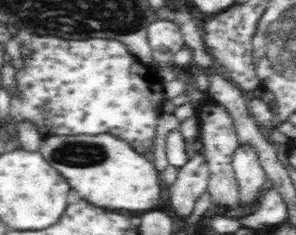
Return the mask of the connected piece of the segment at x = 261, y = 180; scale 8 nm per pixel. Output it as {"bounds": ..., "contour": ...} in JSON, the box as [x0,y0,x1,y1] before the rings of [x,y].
{"bounds":[232,146,267,219],"contour":[[[239,146],[234,153],[232,159],[232,168],[234,171],[235,180],[237,183],[239,193],[239,207],[236,216],[245,219],[249,217],[261,205],[261,201],[265,197],[266,191],[263,190],[265,183],[267,183],[267,176],[264,169],[261,167],[259,158],[255,154],[255,150],[249,146]]]}

